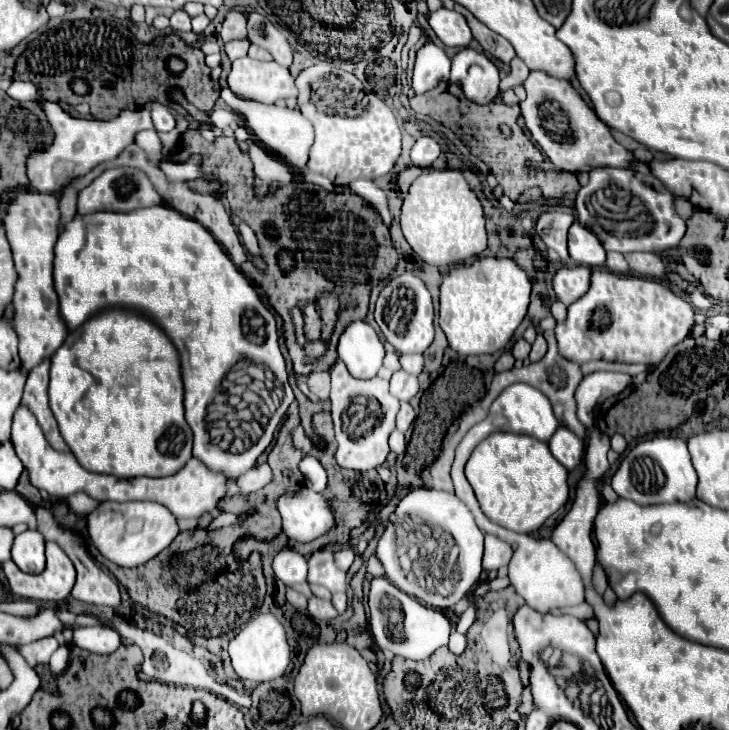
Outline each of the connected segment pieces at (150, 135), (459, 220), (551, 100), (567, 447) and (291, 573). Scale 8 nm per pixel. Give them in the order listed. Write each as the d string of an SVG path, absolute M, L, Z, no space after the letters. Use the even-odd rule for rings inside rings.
M140 131L140 133L136 133L136 139L134 141L142 149L146 149L150 161L154 165L158 165L158 161L160 161L160 147L162 147L162 143L158 139L158 133L156 131Z
M426 171L412 185L402 205L402 233L408 245L430 265L450 265L486 249L484 213L478 197L460 171Z
M530 71L524 81L524 89L526 99L520 101L520 109L526 129L530 131L532 141L538 143L548 159L554 163L557 171L582 173L596 167L630 169L630 165L634 163L632 151L614 141L610 129L596 117L574 83L550 77L544 71Z
M558 427L558 431L550 437L548 447L552 451L552 455L568 469L572 471L574 467L578 467L582 463L582 455L584 455L584 443L582 439L572 433L568 427Z
M282 549L276 557L274 557L274 575L284 583L284 585L298 585L298 583L306 583L306 559L292 551L292 549Z

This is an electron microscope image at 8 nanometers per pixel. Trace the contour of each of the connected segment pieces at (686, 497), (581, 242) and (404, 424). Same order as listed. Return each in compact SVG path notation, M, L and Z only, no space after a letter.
M654 437L640 441L622 459L618 471L612 477L612 489L638 505L692 501L696 497L696 471L690 461L686 441L678 437Z
M576 221L568 229L568 255L572 263L586 267L602 267L606 261L606 251L600 241Z
M402 403L400 411L398 411L398 417L396 417L396 427L398 427L402 433L406 433L406 431L412 427L414 419L416 419L416 411L412 409L412 405L410 405L410 403Z

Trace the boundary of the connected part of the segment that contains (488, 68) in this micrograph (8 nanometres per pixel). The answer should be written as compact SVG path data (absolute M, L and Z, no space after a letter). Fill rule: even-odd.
M462 49L452 57L452 83L460 83L466 99L486 105L498 95L498 67L484 55L474 49Z

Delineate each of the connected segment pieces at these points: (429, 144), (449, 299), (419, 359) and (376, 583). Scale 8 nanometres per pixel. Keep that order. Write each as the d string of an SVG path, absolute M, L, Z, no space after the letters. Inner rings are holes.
M420 137L410 151L412 163L422 169L428 169L438 155L440 155L440 145L432 137Z
M484 257L468 267L452 269L440 285L440 327L446 333L450 349L460 355L482 355L502 351L526 315L530 303L530 287L532 285L528 275L512 259Z
M400 355L400 365L406 373L420 375L420 371L424 367L424 357L422 355Z
M384 577L384 579L372 579L368 607L370 607L370 633L374 637L374 643L382 651L392 651L394 655L400 655L404 659L414 659L414 661L424 659L424 605L422 603L402 593Z

